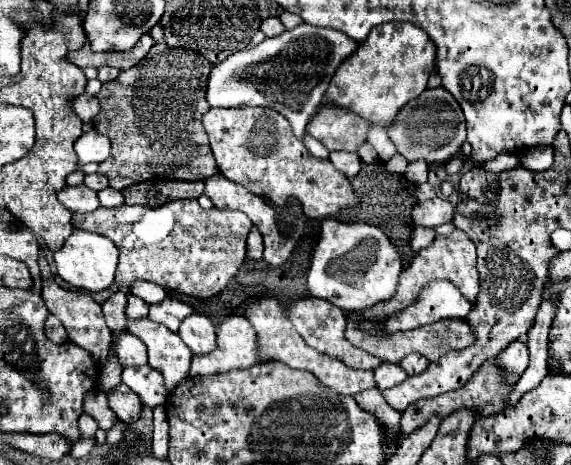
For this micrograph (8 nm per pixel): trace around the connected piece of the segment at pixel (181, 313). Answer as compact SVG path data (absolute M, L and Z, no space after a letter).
M166 297L162 303L150 305L150 315L148 317L152 317L152 321L156 321L156 323L162 323L162 325L170 327L172 331L178 331L180 321L186 317L186 303Z

